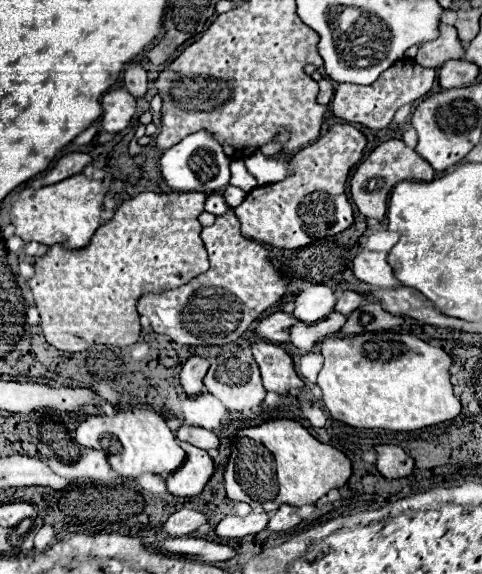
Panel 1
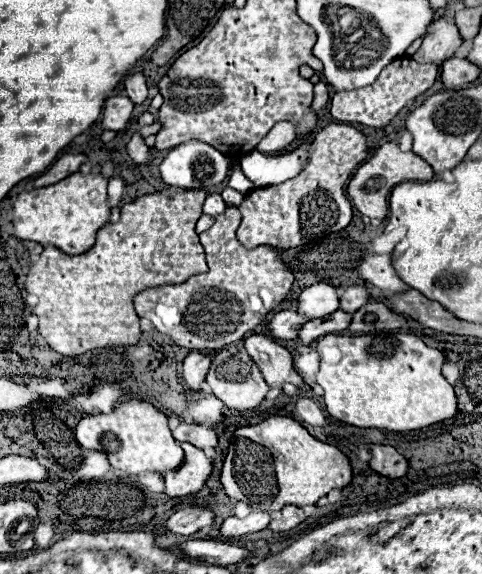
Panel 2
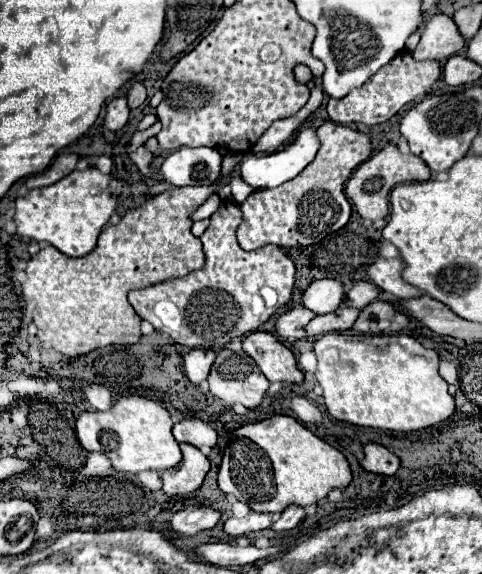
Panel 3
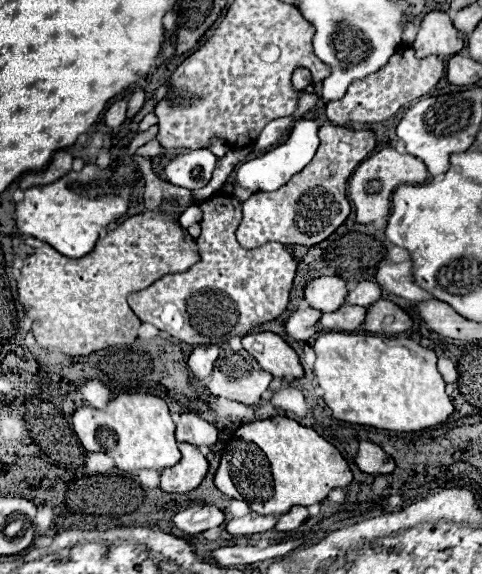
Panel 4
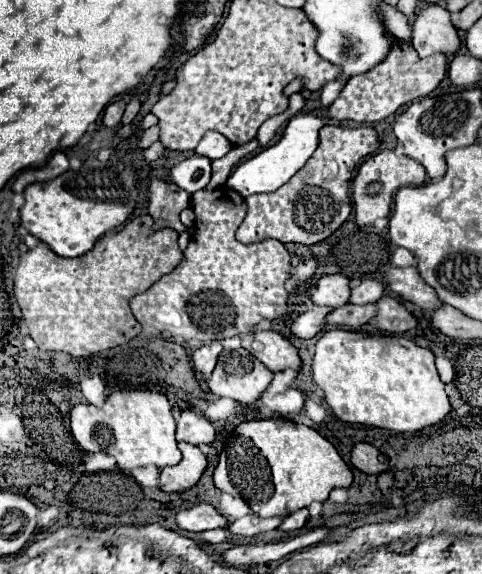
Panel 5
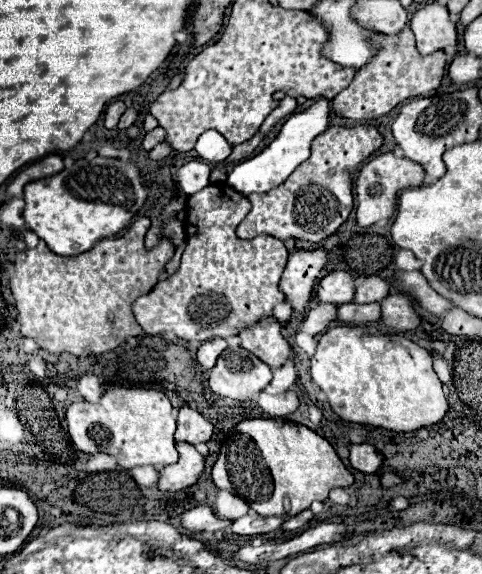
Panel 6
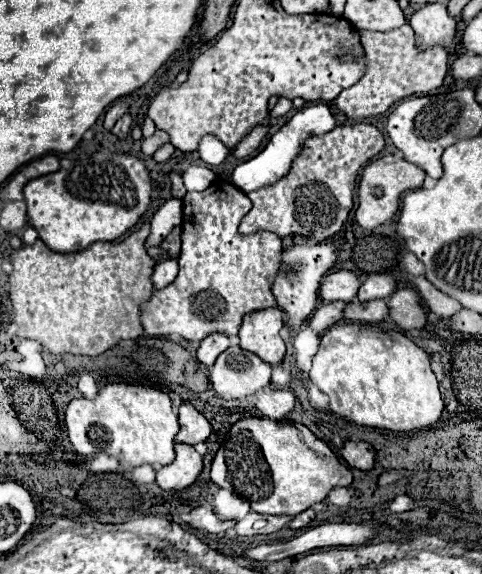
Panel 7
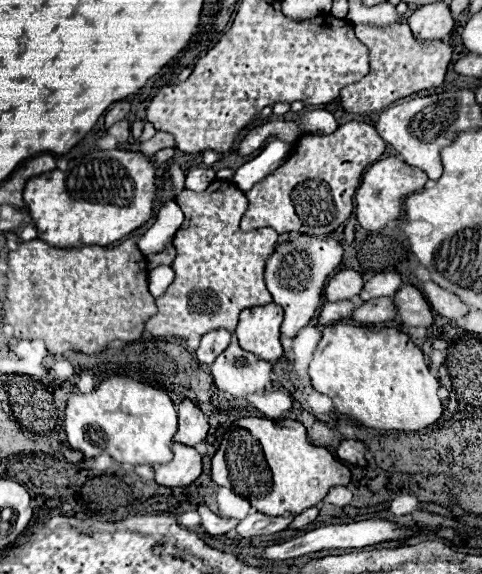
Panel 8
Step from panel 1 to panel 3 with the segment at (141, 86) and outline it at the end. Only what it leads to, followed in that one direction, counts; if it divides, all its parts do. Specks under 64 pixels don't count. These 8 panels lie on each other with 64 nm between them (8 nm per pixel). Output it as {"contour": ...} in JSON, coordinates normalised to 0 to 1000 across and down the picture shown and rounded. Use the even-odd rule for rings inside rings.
{"contour":[[[278,143],[278,146],[270,150],[270,157],[266,157],[266,185],[270,185],[270,188],[286,188],[286,185],[303,174],[303,167],[307,167],[303,153],[299,153],[290,143]]]}

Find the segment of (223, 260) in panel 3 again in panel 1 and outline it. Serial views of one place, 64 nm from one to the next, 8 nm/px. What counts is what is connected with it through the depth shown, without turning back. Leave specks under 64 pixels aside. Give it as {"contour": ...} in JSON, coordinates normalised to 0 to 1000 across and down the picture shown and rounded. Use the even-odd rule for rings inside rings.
{"contour":[[[481,362],[448,376],[436,401],[419,401],[419,418],[432,436],[436,470],[361,505],[299,512],[286,523],[286,544],[311,557],[320,578],[353,585],[369,599],[461,603],[490,596],[519,571],[519,561],[535,557],[552,537],[568,533],[585,519],[598,488],[552,453],[548,429],[498,408],[498,387]]]}

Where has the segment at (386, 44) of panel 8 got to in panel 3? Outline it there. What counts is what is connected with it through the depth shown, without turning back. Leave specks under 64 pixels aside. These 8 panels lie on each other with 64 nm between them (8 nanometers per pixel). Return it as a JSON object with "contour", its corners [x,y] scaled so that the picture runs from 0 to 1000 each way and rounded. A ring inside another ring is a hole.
{"contour":[[[834,91],[809,111],[788,118],[788,125],[780,125],[772,132],[772,139],[759,143],[755,150],[734,153],[714,171],[685,171],[680,185],[676,185],[680,202],[685,202],[685,209],[693,209],[701,216],[722,216],[722,213],[751,213],[763,220],[793,216],[793,213],[809,209],[834,185],[842,185],[859,171],[884,164],[896,153],[896,146],[913,136],[913,129],[917,129],[913,108],[905,108],[905,105],[863,108],[851,91]]]}

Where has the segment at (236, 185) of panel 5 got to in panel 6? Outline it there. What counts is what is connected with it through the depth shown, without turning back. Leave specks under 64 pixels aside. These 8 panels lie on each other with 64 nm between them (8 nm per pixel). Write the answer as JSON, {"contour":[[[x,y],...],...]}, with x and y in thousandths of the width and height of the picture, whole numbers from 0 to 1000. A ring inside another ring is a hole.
{"contour":[[[668,171],[656,181],[647,181],[639,192],[610,199],[593,209],[593,216],[585,220],[581,233],[527,275],[494,286],[477,303],[477,324],[485,331],[498,331],[498,338],[515,341],[515,338],[544,338],[556,334],[573,324],[581,324],[581,317],[589,317],[610,296],[614,289],[622,289],[622,282],[631,282],[643,268],[643,251],[647,244],[672,230],[672,223],[685,220],[685,174]]]}

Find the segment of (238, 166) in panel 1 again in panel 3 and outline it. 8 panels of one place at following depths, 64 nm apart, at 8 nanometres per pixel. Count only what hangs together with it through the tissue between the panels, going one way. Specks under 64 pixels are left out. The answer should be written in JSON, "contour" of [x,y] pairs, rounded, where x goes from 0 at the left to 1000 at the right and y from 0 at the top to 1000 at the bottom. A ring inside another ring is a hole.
{"contour":[[[490,303],[481,314],[477,314],[477,328],[481,328],[481,338],[485,338],[485,348],[490,352],[502,352],[506,345],[515,345],[515,338],[523,338],[523,324],[515,324],[498,303]]]}

